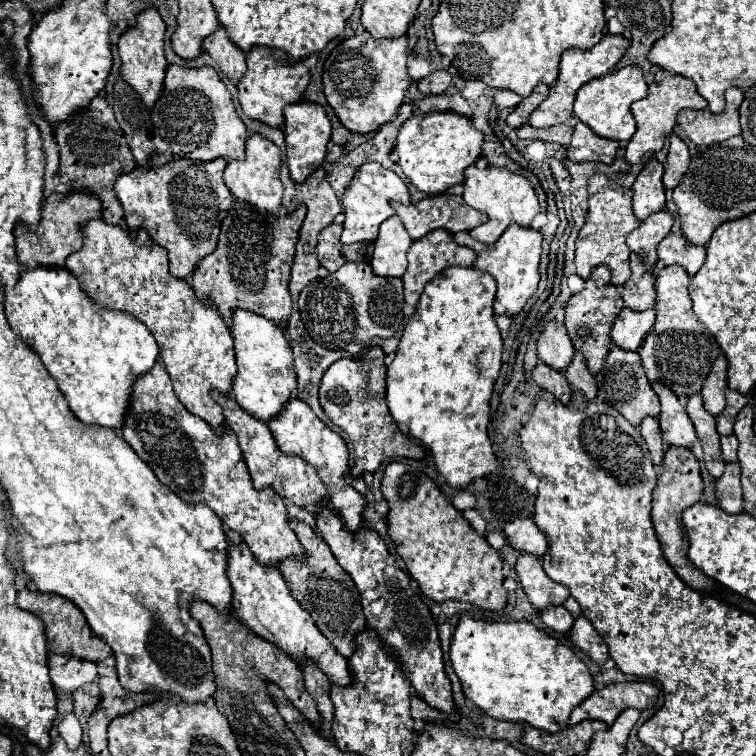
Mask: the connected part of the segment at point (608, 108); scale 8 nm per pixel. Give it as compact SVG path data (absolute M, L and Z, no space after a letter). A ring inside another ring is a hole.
M636 67L616 69L612 73L592 79L590 83L586 83L584 87L578 89L576 101L574 101L574 115L582 123L586 123L596 135L600 135L604 139L628 141L636 131L636 123L630 113L630 105L636 99L644 99L646 95L648 95L648 83L644 79L642 69L636 69Z

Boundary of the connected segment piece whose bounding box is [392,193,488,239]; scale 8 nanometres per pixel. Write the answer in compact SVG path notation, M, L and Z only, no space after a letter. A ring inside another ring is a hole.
M444 193L444 195L434 195L434 197L426 197L418 203L410 203L410 205L400 205L400 203L392 203L392 207L396 209L396 215L402 219L406 231L410 233L412 239L420 239L426 233L434 231L434 229L446 229L450 233L458 233L458 231L472 231L474 227L482 225L488 217L482 211L472 209L470 205L464 203L464 199L460 195L454 193Z

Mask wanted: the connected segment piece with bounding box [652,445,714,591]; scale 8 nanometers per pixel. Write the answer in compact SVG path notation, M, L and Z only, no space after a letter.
M670 445L666 449L662 467L664 467L664 471L658 477L658 485L654 487L654 493L652 493L652 523L656 529L658 541L662 545L662 553L686 585L690 585L696 591L712 591L714 581L710 577L706 577L700 569L692 567L692 561L688 559L688 537L686 537L686 529L684 529L682 519L680 519L682 511L686 507L692 507L694 503L698 503L702 497L700 465L698 465L698 461L690 449L676 449L674 445Z

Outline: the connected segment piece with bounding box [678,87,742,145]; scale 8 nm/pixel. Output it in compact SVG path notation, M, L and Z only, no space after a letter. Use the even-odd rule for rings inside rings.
M728 87L726 89L726 109L718 115L694 109L684 109L678 113L678 125L686 133L686 137L696 145L714 145L718 141L726 141L734 135L740 135L738 109L742 105L742 89Z

